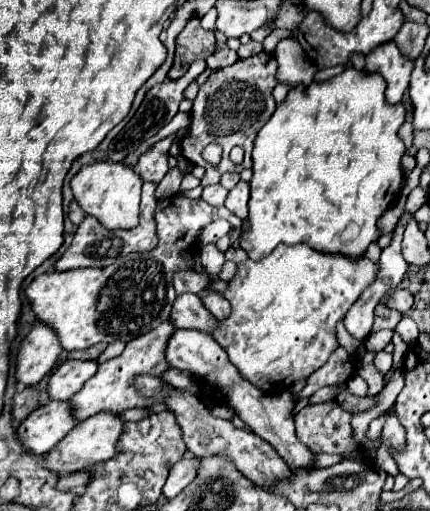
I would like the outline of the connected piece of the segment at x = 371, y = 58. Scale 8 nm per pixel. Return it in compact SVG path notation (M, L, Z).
M384 43L384 47L376 47L366 57L366 65L362 71L366 73L378 73L386 81L386 101L388 103L400 103L404 91L408 89L408 79L414 63L400 57L400 51L396 43Z

